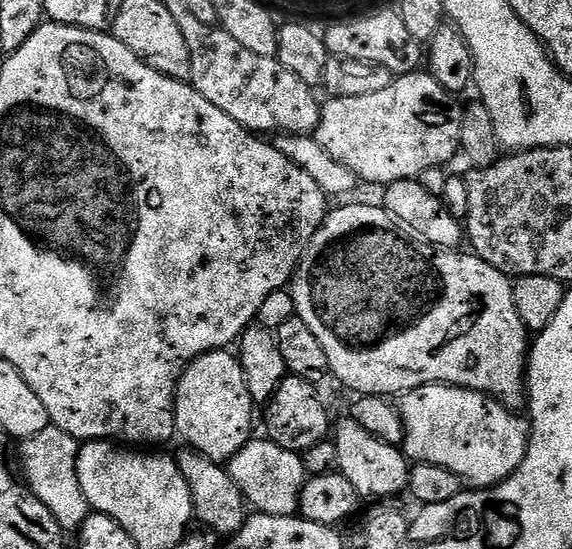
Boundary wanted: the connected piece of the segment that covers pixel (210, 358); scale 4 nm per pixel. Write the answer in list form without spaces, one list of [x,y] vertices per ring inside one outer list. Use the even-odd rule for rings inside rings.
[[[213,349],[194,358],[182,370],[182,378],[178,380],[178,389],[174,393],[174,428],[179,438],[187,441],[191,450],[197,451],[211,461],[229,462],[233,454],[251,440],[250,428],[254,425],[254,408],[256,402],[248,391],[248,383],[244,379],[242,364],[233,352],[226,349]]]

